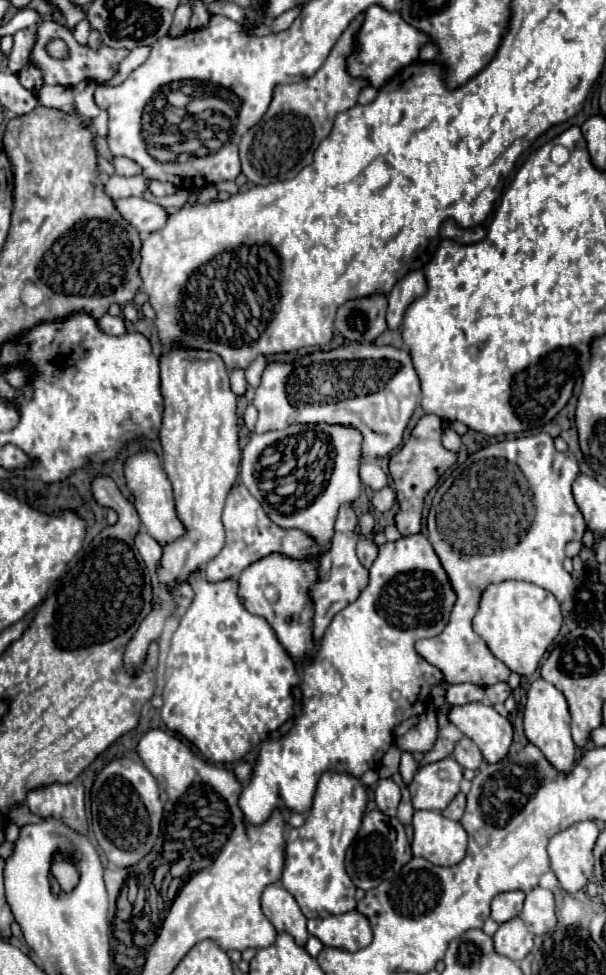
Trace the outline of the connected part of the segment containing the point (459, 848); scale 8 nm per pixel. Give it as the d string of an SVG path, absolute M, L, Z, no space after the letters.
M438 811L414 813L412 853L434 865L456 865L466 853L466 831Z

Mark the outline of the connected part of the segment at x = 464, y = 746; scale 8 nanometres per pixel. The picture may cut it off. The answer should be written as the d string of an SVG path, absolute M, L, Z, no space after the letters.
M462 737L454 749L454 759L464 767L464 769L478 769L478 765L482 763L482 753L480 749L468 739L468 737Z

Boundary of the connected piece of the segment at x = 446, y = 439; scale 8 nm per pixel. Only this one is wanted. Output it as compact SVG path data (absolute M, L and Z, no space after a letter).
M446 429L444 431L444 437L442 437L442 443L444 443L446 449L458 451L460 449L460 435L456 431L452 431L452 429Z

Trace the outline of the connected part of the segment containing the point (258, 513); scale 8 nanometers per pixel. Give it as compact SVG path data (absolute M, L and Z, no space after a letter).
M242 483L234 485L232 491L230 491L230 495L226 499L224 513L222 513L222 523L224 523L224 529L226 529L226 545L220 551L220 555L214 557L206 565L204 571L206 571L208 581L220 581L220 579L228 579L228 577L238 577L250 563L254 563L256 559L262 559L264 555L270 555L274 551L280 551L280 553L296 557L296 559L320 553L316 543L308 535L304 535L302 531L276 527L264 515L264 509L260 507L260 503L250 495L250 491Z

